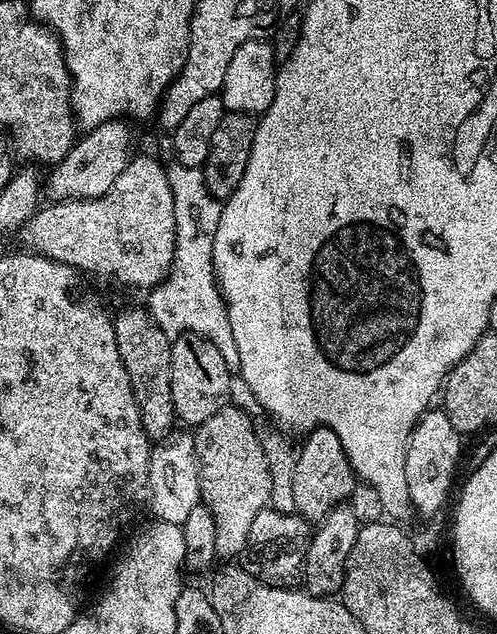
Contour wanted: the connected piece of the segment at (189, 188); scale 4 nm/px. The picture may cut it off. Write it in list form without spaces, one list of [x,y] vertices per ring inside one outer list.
[[[170,164],[165,170],[175,203],[175,255],[165,280],[148,290],[147,308],[155,323],[168,335],[194,333],[211,339],[219,347],[219,355],[230,371],[237,369],[239,351],[235,351],[235,335],[231,335],[231,319],[225,310],[225,299],[217,288],[217,272],[213,270],[213,244],[219,227],[222,202],[211,195],[201,169]]]

